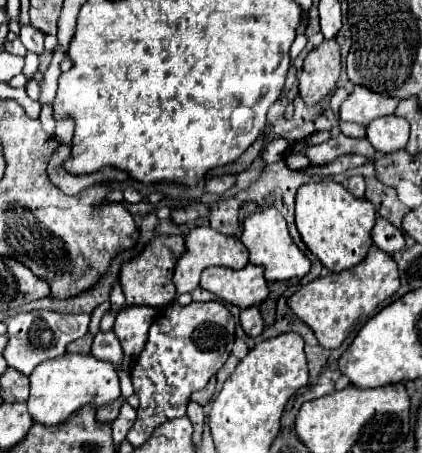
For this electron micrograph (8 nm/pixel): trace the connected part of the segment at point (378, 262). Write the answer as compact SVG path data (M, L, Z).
M372 245L368 257L364 257L360 265L310 281L288 299L288 305L306 325L312 327L322 347L336 349L348 337L348 329L358 321L366 321L368 317L372 317L378 307L398 291L398 287L400 273L396 261L392 261L392 255L380 253L376 245Z

